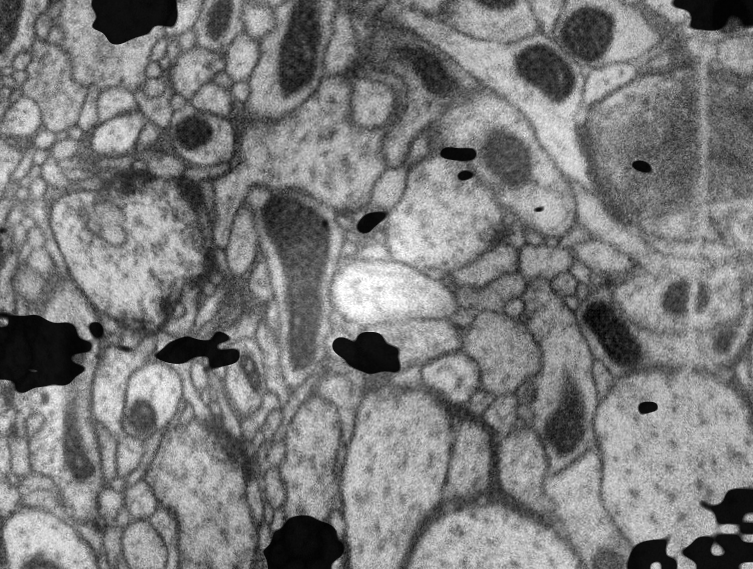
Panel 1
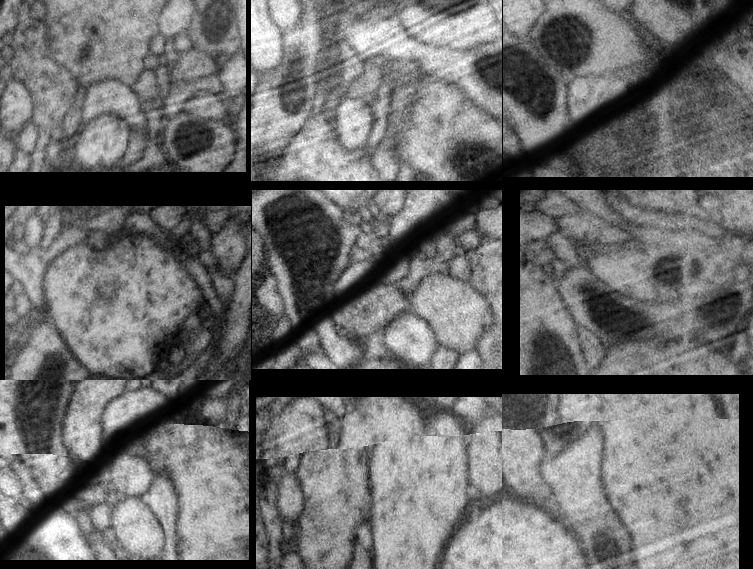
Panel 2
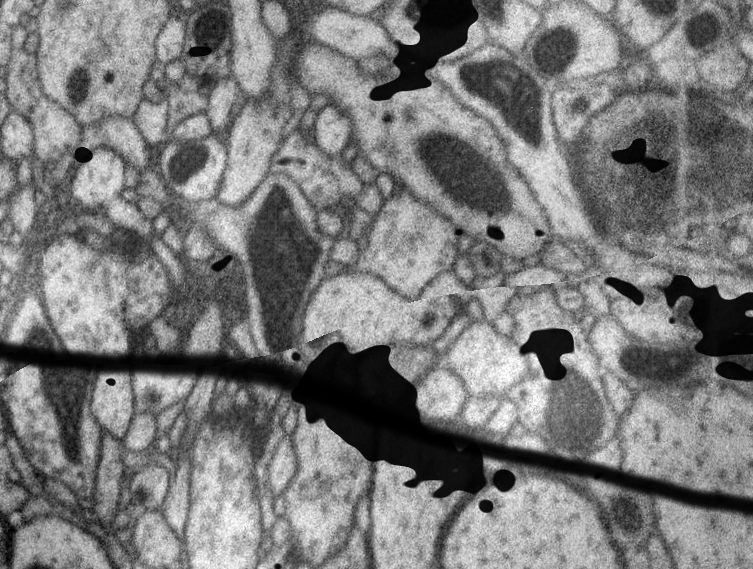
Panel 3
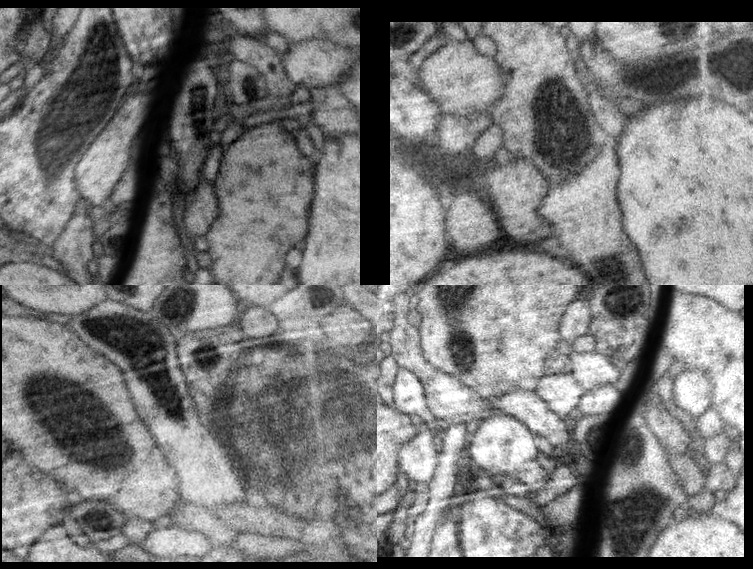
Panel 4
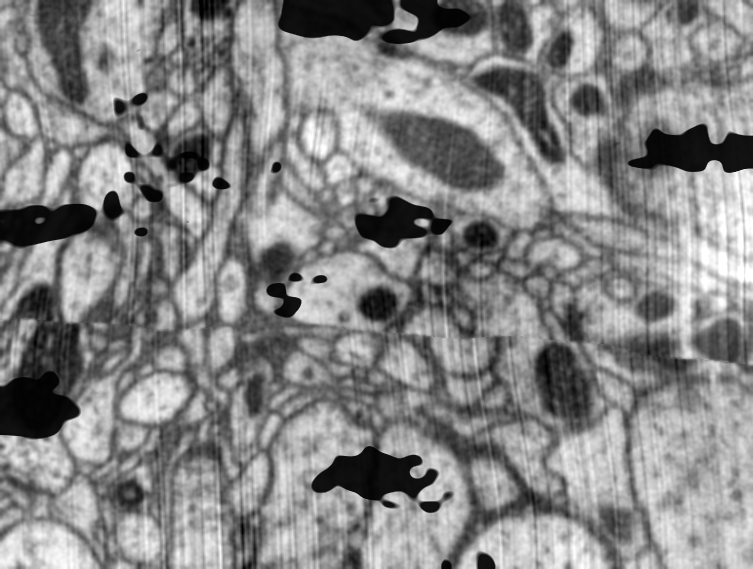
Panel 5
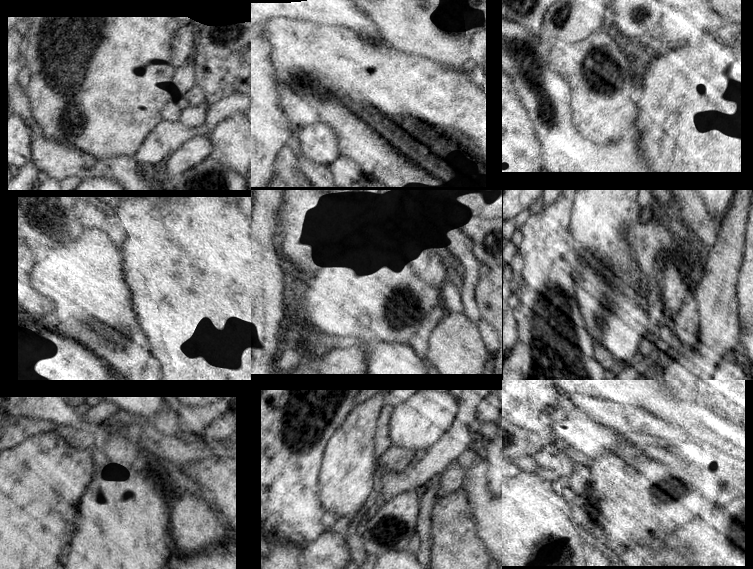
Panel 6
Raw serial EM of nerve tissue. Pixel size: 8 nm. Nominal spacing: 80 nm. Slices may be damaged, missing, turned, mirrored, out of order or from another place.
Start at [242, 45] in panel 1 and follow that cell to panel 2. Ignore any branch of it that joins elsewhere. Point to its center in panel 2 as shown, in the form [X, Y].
[234, 73]

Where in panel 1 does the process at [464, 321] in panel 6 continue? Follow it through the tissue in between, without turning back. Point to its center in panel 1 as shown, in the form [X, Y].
[506, 354]

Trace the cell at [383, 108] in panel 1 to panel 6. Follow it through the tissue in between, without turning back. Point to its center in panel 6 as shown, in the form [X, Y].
[316, 144]

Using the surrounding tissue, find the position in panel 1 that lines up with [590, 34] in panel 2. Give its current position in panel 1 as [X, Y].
[606, 27]

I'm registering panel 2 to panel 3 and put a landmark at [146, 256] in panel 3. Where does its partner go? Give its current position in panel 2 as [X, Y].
[160, 265]

